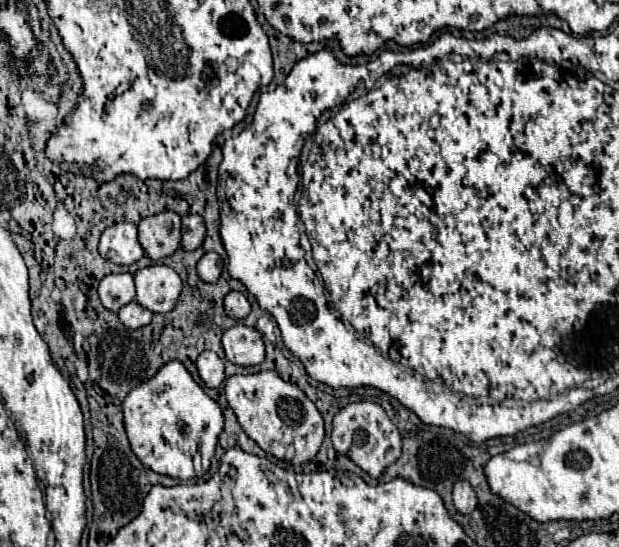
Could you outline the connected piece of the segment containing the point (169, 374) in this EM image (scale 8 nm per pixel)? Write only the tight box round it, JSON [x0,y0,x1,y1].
[123,360,223,480]

